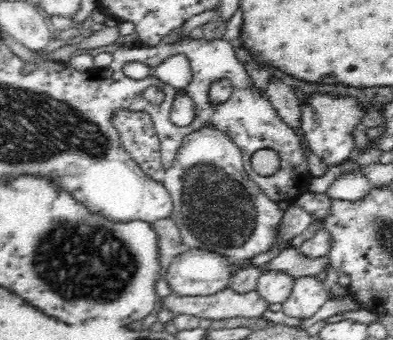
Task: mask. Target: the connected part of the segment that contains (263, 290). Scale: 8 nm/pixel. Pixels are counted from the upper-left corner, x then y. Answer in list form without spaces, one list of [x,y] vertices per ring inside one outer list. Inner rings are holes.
[[[268,267],[268,270],[263,270],[257,290],[262,294],[263,298],[270,300],[272,303],[283,304],[291,296],[296,280],[296,277],[285,272],[285,270]]]

